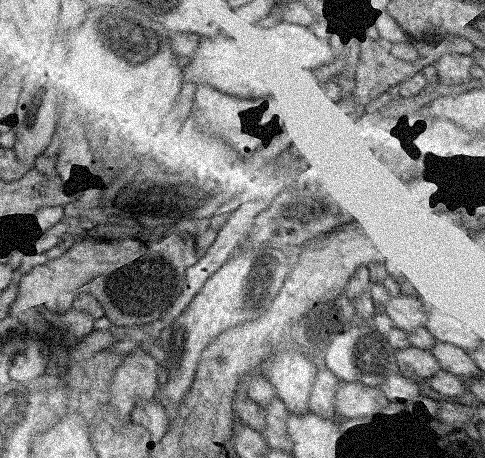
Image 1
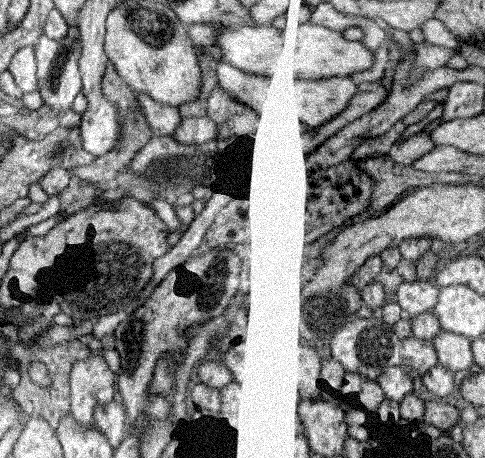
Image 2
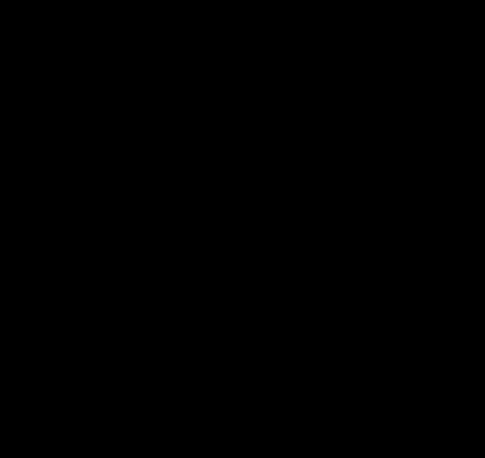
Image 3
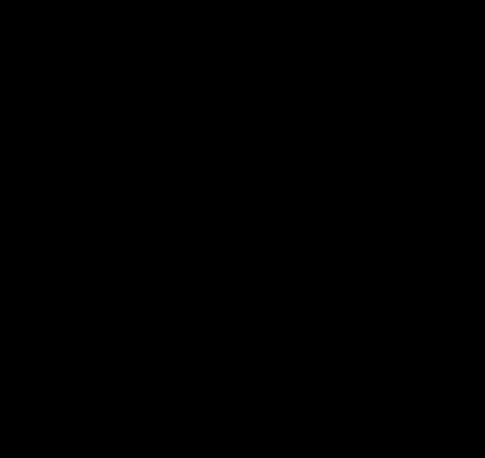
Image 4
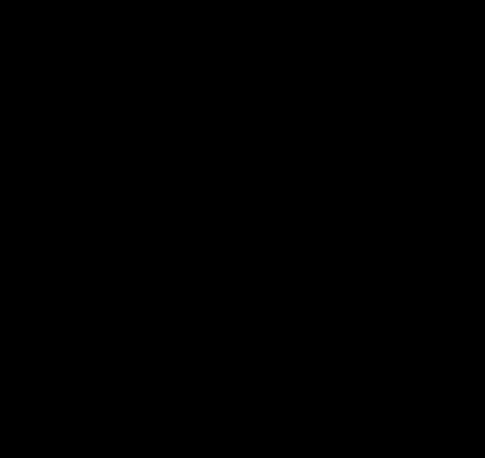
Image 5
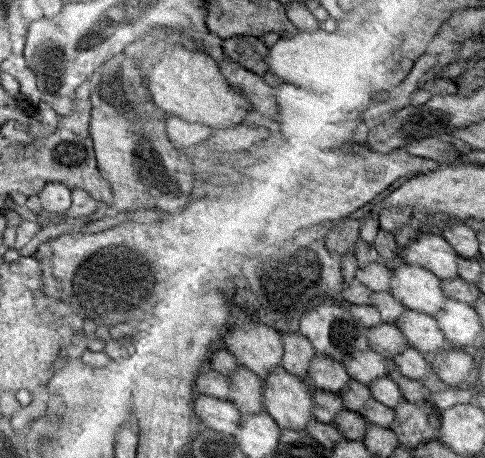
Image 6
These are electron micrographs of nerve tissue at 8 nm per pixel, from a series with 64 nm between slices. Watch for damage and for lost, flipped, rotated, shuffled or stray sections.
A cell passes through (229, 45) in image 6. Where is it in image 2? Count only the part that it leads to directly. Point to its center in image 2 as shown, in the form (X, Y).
(203, 35)

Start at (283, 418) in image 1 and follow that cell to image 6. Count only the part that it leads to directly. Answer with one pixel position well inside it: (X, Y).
(244, 388)

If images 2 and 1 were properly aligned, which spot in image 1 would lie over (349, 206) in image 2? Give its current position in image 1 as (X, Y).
(331, 216)

